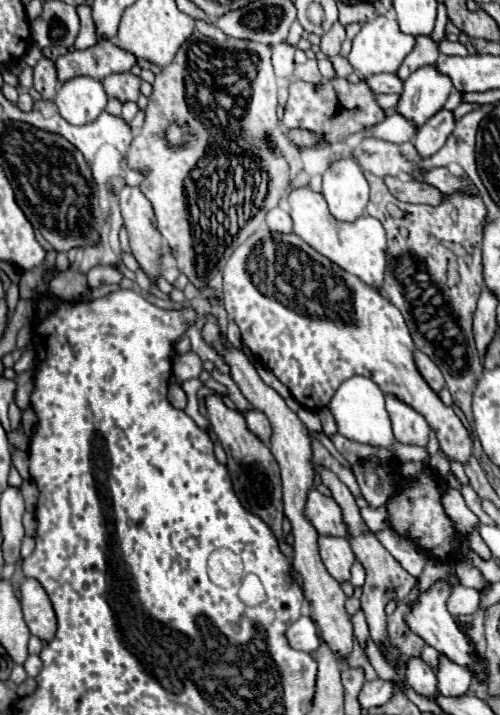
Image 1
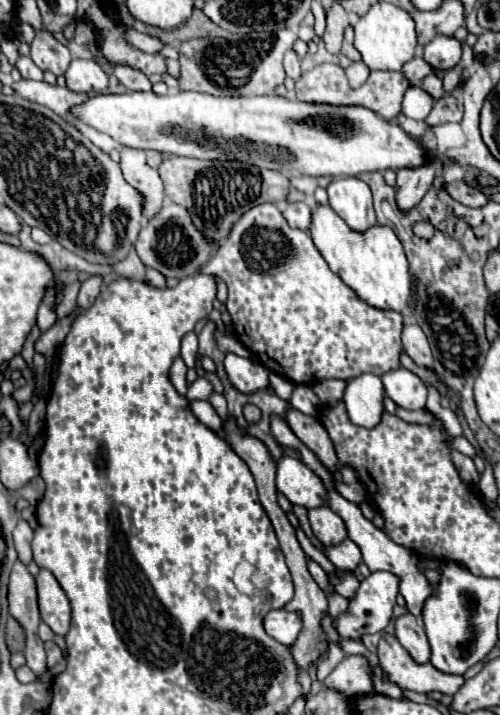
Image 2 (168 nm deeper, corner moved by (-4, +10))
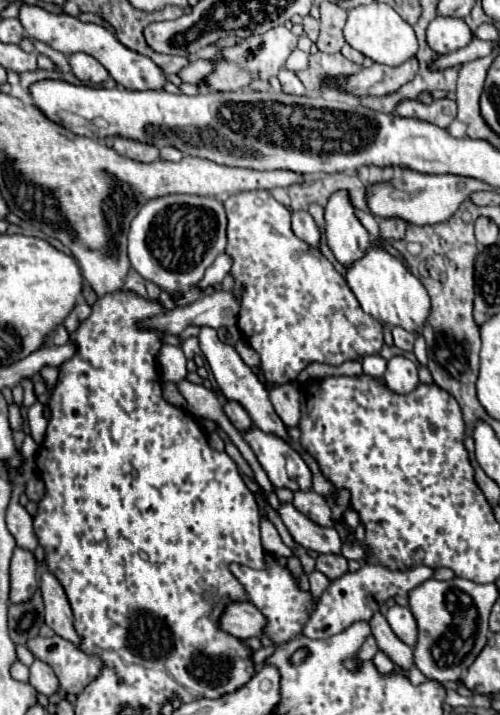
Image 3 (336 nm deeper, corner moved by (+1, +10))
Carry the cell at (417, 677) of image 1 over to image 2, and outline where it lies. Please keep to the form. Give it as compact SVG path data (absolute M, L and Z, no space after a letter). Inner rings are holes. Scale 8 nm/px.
M405 612L395 620L395 636L403 648L415 658L415 662L429 662L431 650L427 646L427 636L423 622L411 612Z

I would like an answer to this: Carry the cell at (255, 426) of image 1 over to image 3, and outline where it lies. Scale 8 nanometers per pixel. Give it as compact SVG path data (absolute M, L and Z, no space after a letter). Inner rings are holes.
M226 402L224 412L226 412L226 416L230 418L230 422L232 422L240 432L246 432L246 430L252 426L250 416L246 414L246 410L242 408L240 402Z

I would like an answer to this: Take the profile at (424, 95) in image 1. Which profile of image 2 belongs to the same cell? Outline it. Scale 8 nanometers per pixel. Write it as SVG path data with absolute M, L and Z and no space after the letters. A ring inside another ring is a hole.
M437 34L429 44L425 44L423 58L427 58L431 66L447 66L447 70L451 70L461 58L461 42L455 36Z

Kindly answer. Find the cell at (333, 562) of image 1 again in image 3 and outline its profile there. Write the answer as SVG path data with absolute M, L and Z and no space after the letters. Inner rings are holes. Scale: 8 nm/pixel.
M314 490L296 492L292 504L296 506L298 512L302 512L306 518L310 518L312 522L316 522L318 526L326 526L326 528L332 528L334 526L330 504L320 494L316 494Z

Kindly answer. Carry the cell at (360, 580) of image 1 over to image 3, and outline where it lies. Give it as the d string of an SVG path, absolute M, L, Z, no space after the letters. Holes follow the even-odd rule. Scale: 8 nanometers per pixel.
M282 504L280 518L292 534L292 538L306 550L312 550L316 554L340 554L342 538L336 528L322 528L314 524L292 504Z

